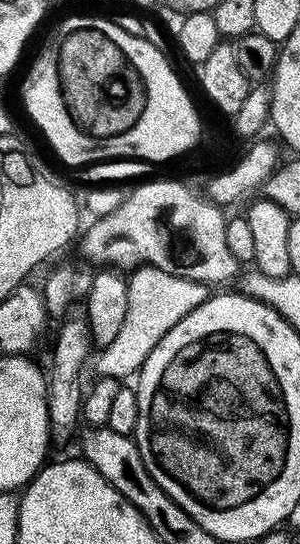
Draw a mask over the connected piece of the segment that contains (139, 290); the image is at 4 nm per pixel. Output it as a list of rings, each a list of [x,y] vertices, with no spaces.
[[[143,265],[133,270],[134,275],[128,279],[126,283],[126,304],[128,305],[128,313],[124,313],[124,325],[120,325],[120,333],[116,333],[116,338],[112,340],[107,347],[101,348],[93,356],[92,367],[94,363],[94,375],[98,377],[112,377],[119,381],[126,381],[129,377],[137,376],[142,370],[144,361],[148,357],[148,353],[152,353],[152,349],[158,344],[168,333],[168,329],[175,327],[180,321],[184,321],[184,317],[188,317],[188,313],[192,313],[192,309],[196,309],[203,303],[205,299],[209,299],[212,291],[209,286],[200,281],[192,281],[185,279],[179,275],[168,273],[159,267]]]

